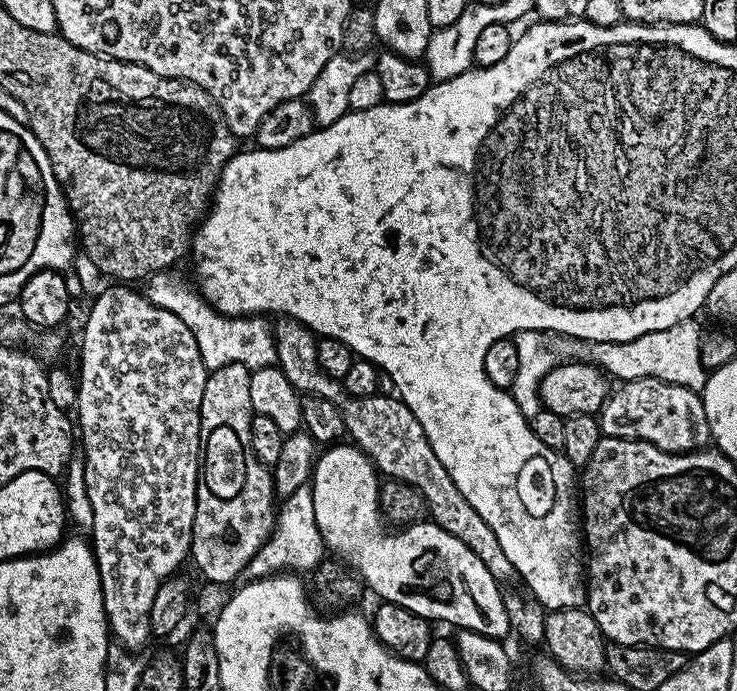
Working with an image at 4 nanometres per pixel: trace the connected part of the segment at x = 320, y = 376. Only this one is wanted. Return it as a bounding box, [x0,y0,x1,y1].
[275,318,516,582]

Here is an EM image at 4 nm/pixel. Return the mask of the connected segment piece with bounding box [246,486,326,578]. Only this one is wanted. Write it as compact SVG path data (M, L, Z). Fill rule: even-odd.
M305 486L294 490L279 505L276 516L276 526L272 535L258 550L256 557L248 564L247 575L252 578L263 578L269 574L280 574L285 570L300 570L296 568L312 568L320 559L326 556L324 539L320 536L318 522L314 522L314 502L312 489Z

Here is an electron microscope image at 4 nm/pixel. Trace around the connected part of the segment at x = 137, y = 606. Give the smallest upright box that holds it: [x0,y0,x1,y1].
[74,286,210,650]

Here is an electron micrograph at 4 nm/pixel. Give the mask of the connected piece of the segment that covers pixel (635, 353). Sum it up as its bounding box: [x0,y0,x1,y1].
[511,319,707,420]

